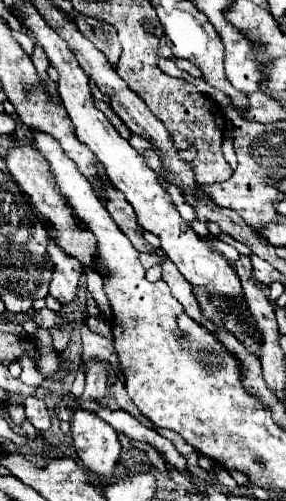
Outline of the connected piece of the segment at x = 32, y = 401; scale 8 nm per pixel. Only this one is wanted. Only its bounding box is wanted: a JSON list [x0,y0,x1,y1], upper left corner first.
[26,398,50,430]

